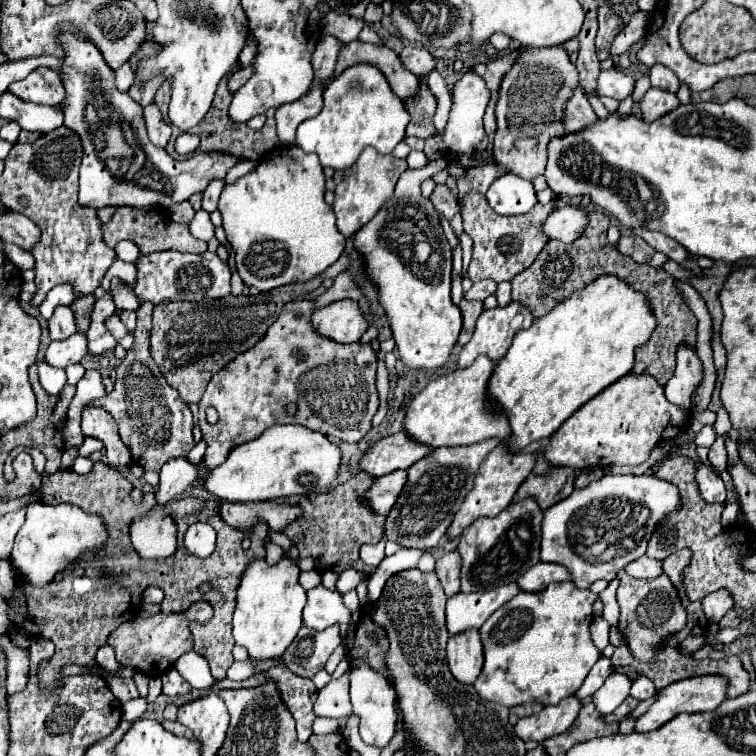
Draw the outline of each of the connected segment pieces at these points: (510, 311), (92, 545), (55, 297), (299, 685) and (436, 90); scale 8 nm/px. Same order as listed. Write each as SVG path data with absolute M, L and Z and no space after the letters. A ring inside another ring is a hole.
M509 303L507 307L495 307L483 311L475 323L475 331L471 341L463 347L457 369L465 369L471 365L479 355L487 355L491 361L499 361L505 357L511 339L517 331L531 327L533 315L521 303Z
M41 501L31 503L27 507L27 519L15 537L15 547L11 559L15 567L19 567L33 585L43 587L51 583L57 571L73 563L81 553L101 549L107 541L107 529L101 517L81 511L75 505L45 505Z
M57 285L47 293L47 299L39 307L41 317L49 319L53 315L53 309L59 305L71 305L73 303L73 289L69 285Z
M285 665L265 671L265 679L273 681L279 687L283 703L287 705L287 709L291 709L297 723L299 741L309 741L315 721L313 703L317 699L317 687L313 687L313 681L293 675L291 671L287 671Z
M434 69L428 75L428 85L434 96L437 98L437 109L433 123L438 134L442 134L448 120L452 99L448 91L445 79Z

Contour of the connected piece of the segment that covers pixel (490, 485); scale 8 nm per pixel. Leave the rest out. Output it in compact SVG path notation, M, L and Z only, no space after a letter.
M499 443L481 463L477 475L475 475L475 485L473 489L467 493L467 499L463 501L463 505L459 507L459 511L455 513L455 519L451 521L451 527L447 529L447 539L453 541L455 537L461 535L461 531L465 527L469 527L475 519L479 517L495 517L497 513L501 513L513 499L515 491L519 489L519 485L531 475L535 465L535 455L529 453L509 453L507 447L503 443Z

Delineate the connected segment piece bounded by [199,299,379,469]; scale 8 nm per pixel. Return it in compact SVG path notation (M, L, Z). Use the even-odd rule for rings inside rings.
M301 299L287 303L265 337L211 379L199 401L199 427L207 443L203 467L221 465L229 449L257 439L277 423L303 425L345 443L357 443L371 429L371 419L379 409L375 351L371 345L341 345L323 339L311 327L311 315L313 301ZM289 403L297 405L295 415L287 413ZM209 405L219 413L219 423L215 425L205 421L205 409Z

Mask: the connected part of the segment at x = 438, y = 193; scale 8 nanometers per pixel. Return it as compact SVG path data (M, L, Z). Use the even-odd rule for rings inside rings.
M437 185L437 187L433 189L431 201L433 201L433 205L441 211L441 215L443 215L445 219L449 219L453 231L459 235L459 233L463 231L463 227L461 227L461 213L459 213L457 195L455 195L447 185Z

